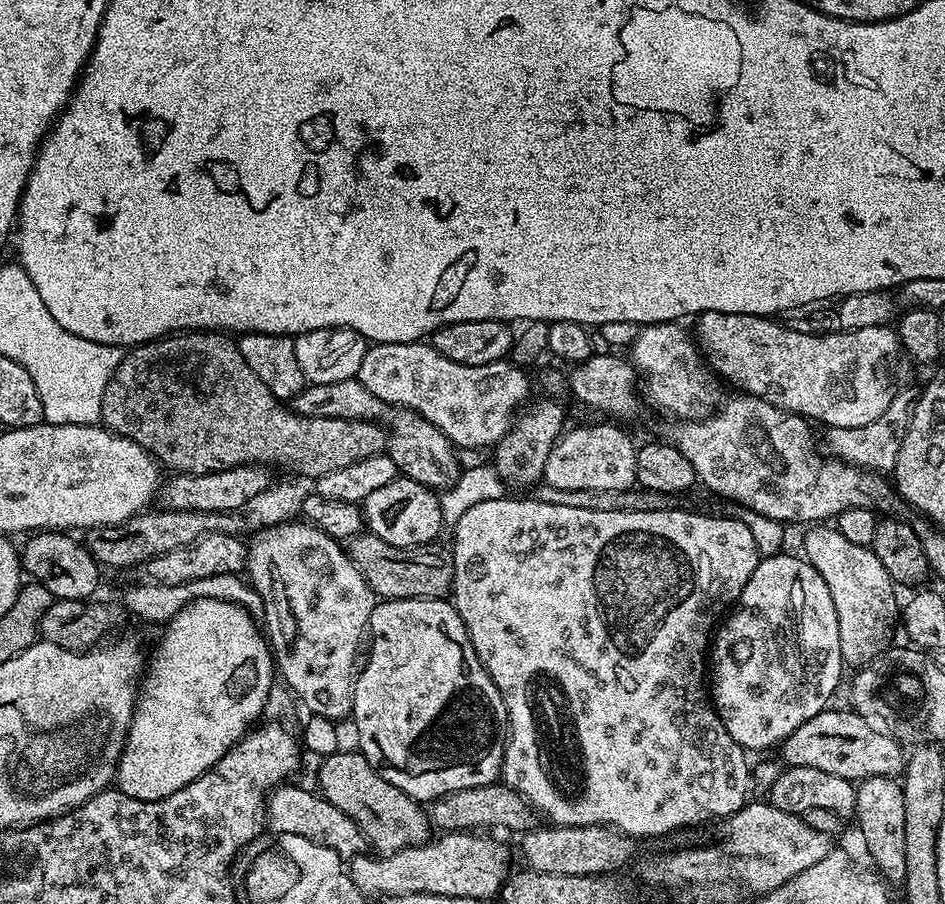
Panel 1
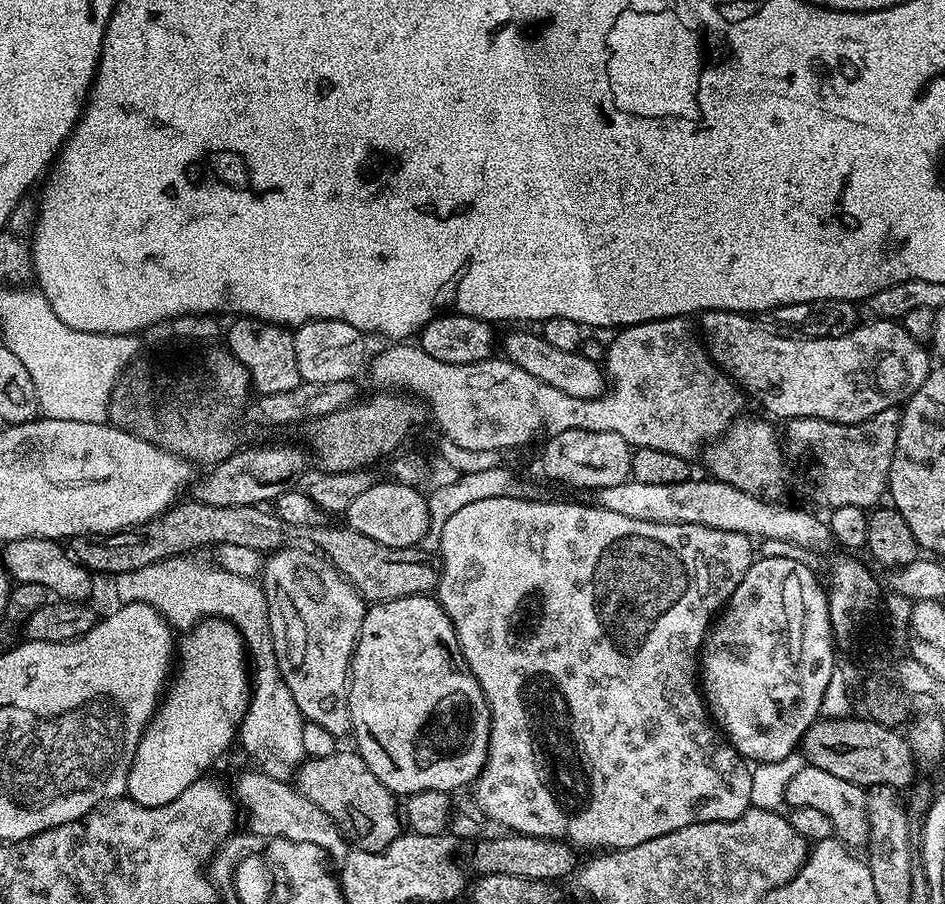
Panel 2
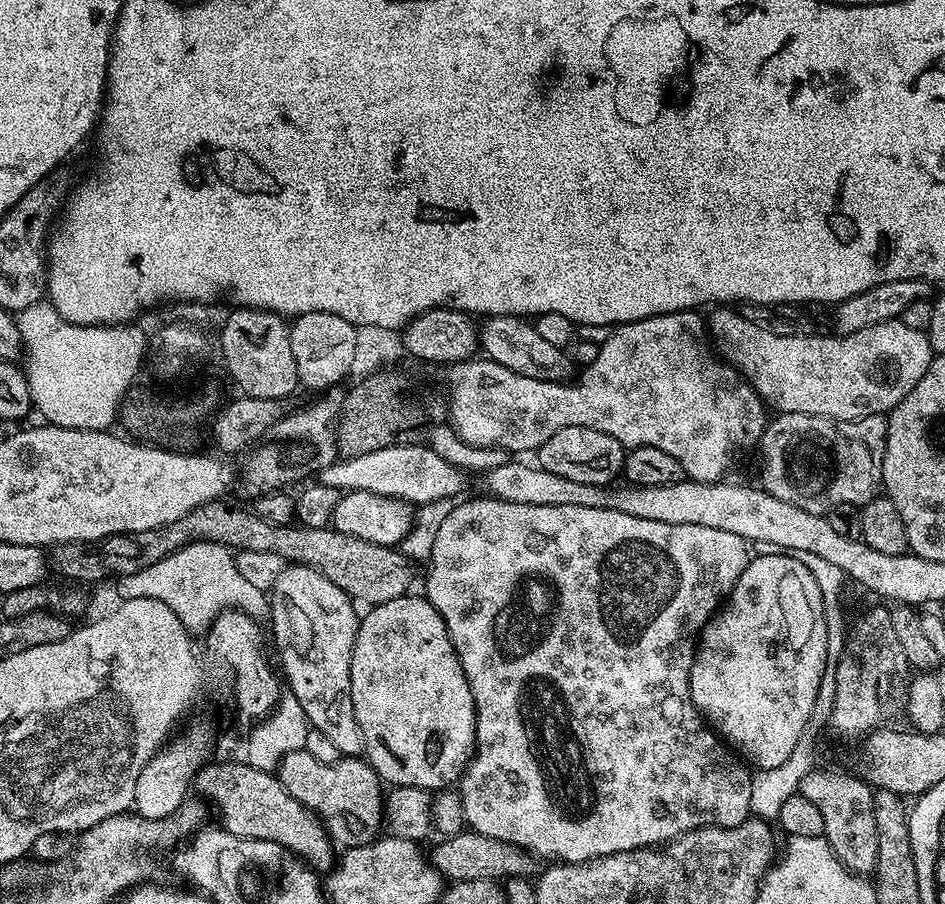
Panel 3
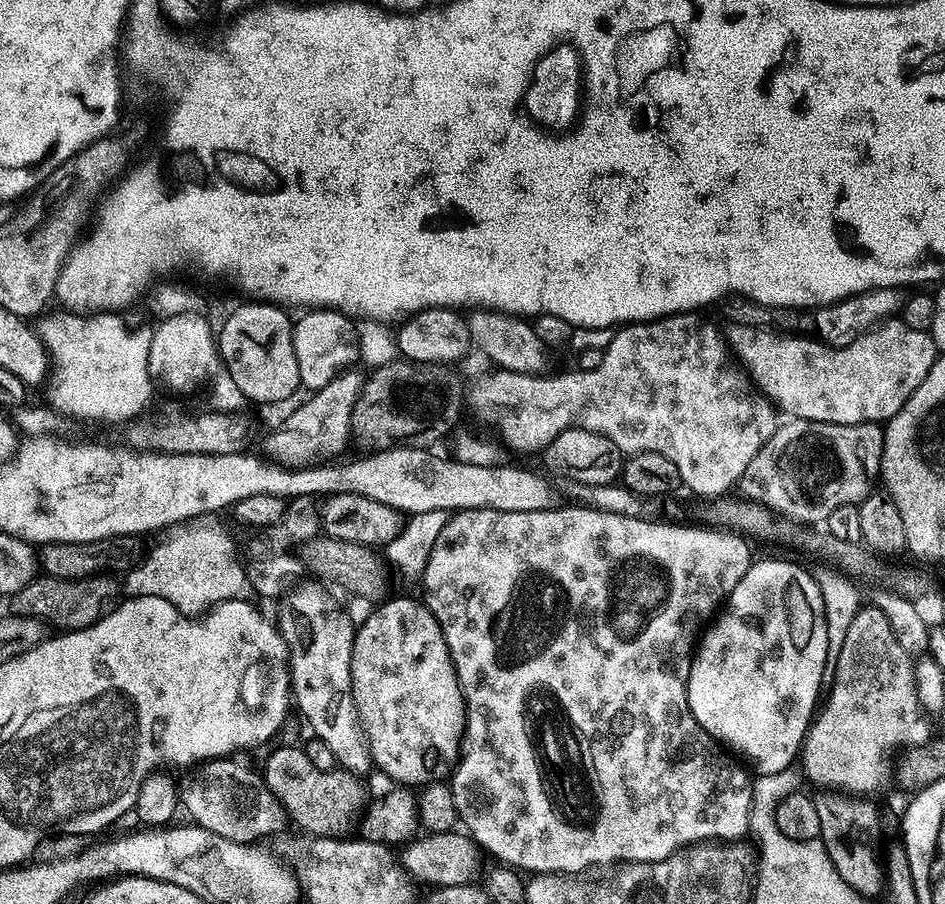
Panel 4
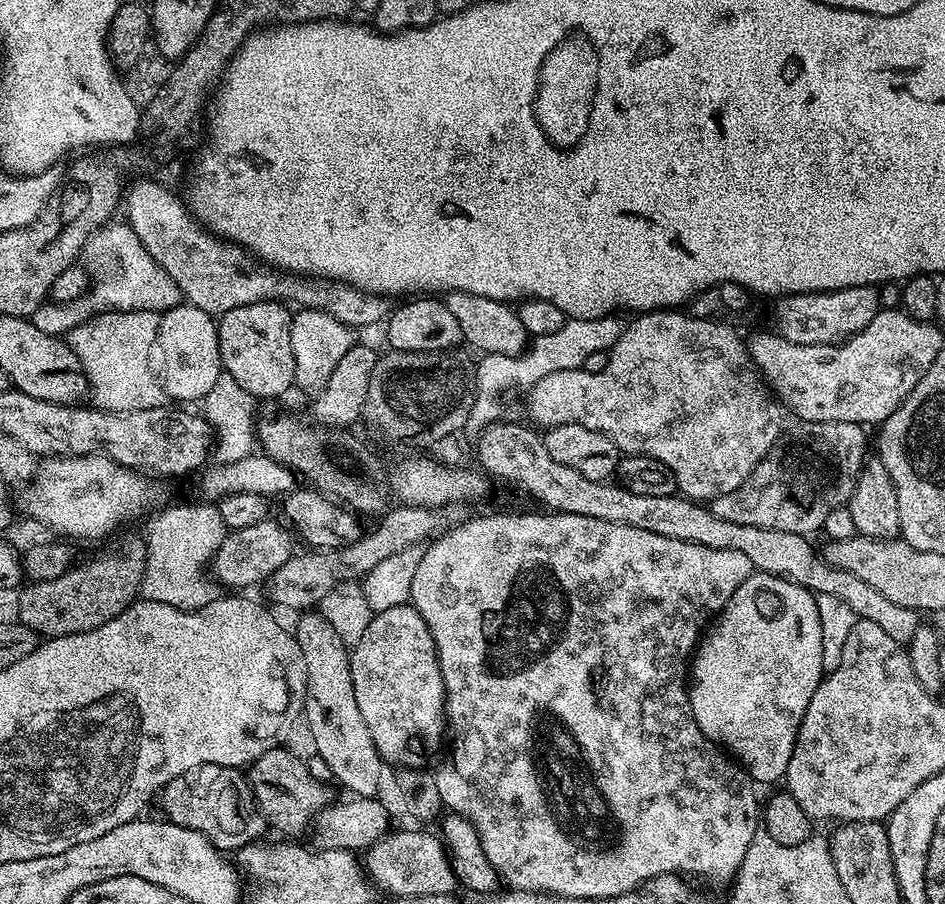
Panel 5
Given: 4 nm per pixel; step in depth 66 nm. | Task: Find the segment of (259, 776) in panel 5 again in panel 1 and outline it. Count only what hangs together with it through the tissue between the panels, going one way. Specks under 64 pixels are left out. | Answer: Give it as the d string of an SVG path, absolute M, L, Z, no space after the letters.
M360 751L352 753L335 752L332 756L323 757L320 768L320 788L319 795L334 805L338 810L342 810L342 814L346 814L358 826L358 830L364 836L365 841L369 845L372 844L377 853L382 856L389 856L403 848L413 848L419 844L428 843L434 832L434 825L430 819L429 813L424 812L419 803L411 800L402 790L398 790L398 786L394 786L390 782L386 782L386 778L382 778L374 770L374 766L370 766L370 762L362 755Z

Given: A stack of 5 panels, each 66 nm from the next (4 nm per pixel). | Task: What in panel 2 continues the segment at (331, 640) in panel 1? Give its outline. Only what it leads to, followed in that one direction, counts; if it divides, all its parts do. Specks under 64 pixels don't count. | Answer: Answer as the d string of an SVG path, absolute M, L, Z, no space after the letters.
M284 546L279 551L273 551L264 561L262 569L262 587L268 599L270 610L270 630L274 634L274 646L278 654L278 662L282 670L282 678L286 678L286 686L290 686L290 694L294 694L294 702L298 702L298 710L304 715L305 721L318 723L325 727L333 736L343 738L349 735L352 723L350 722L350 706L348 705L348 686L350 683L350 669L352 658L356 651L356 639L360 637L360 627L364 621L366 601L348 582L341 576L338 569L331 561L319 551L304 548L290 548Z

